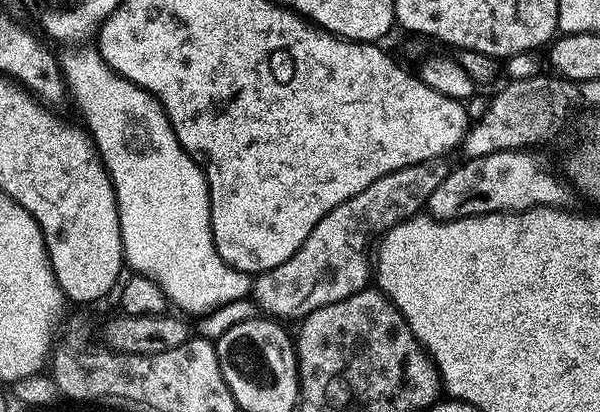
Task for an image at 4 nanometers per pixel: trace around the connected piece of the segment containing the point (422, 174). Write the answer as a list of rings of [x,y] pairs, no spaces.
[[[433,163],[412,165],[406,169],[383,175],[383,179],[375,179],[375,183],[371,183],[371,187],[359,191],[359,195],[339,203],[339,207],[335,207],[327,215],[323,215],[323,219],[319,219],[319,223],[315,223],[311,235],[307,235],[307,239],[301,244],[299,251],[295,251],[295,255],[291,255],[291,259],[279,263],[279,267],[266,269],[256,274],[251,285],[251,297],[257,300],[258,307],[265,312],[262,314],[273,319],[285,319],[281,317],[303,319],[307,314],[314,313],[319,307],[339,303],[343,299],[355,295],[360,289],[366,288],[371,281],[371,253],[368,253],[365,248],[373,240],[374,244],[378,238],[399,223],[418,216],[428,206],[431,191],[435,191],[435,187],[439,187],[443,183],[443,173],[440,173],[436,169],[437,167]]]

